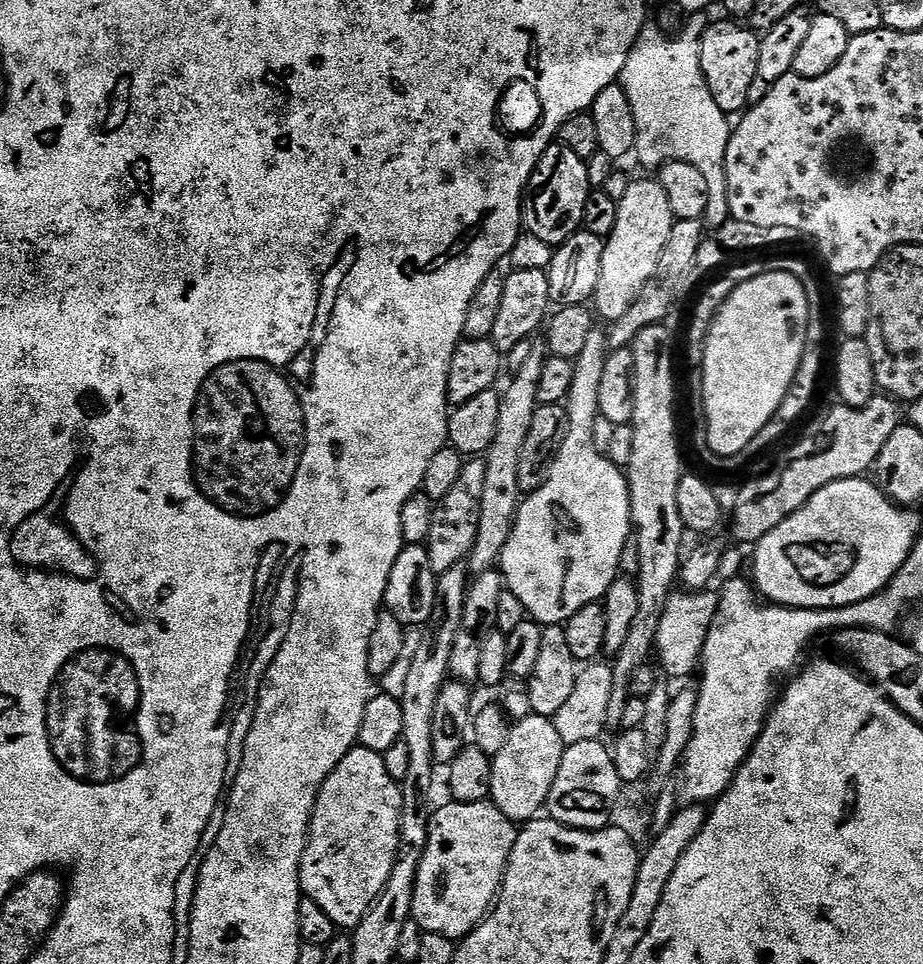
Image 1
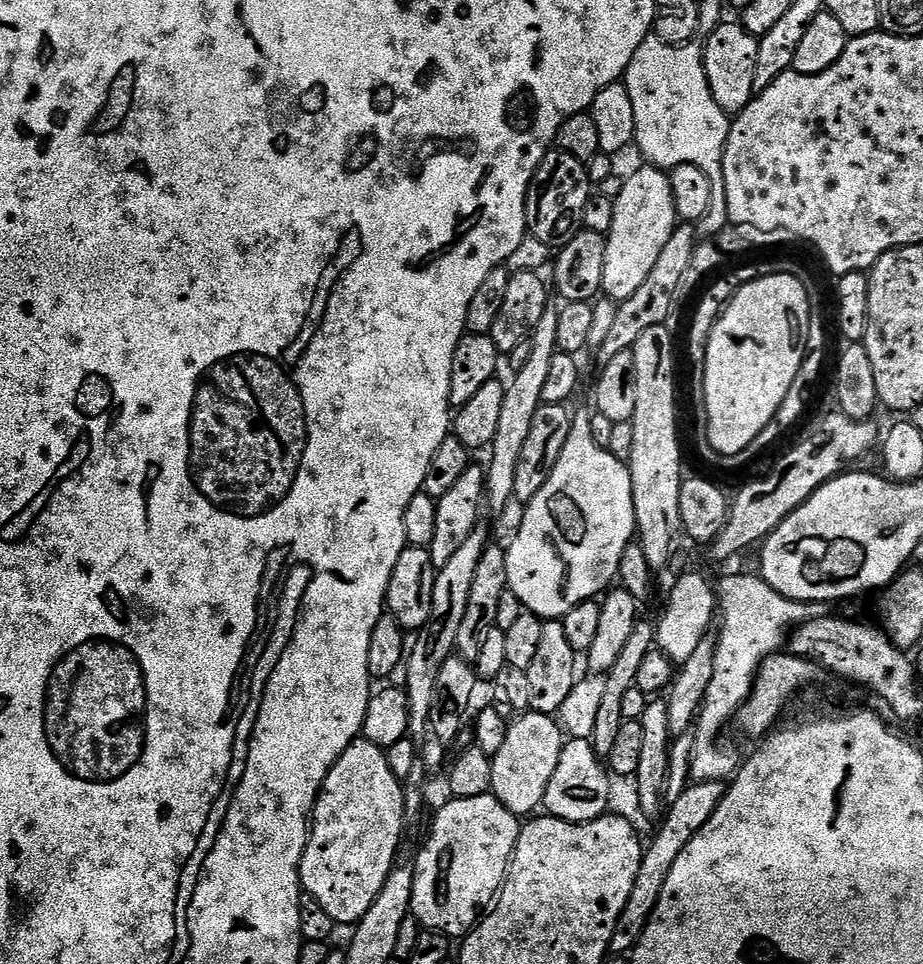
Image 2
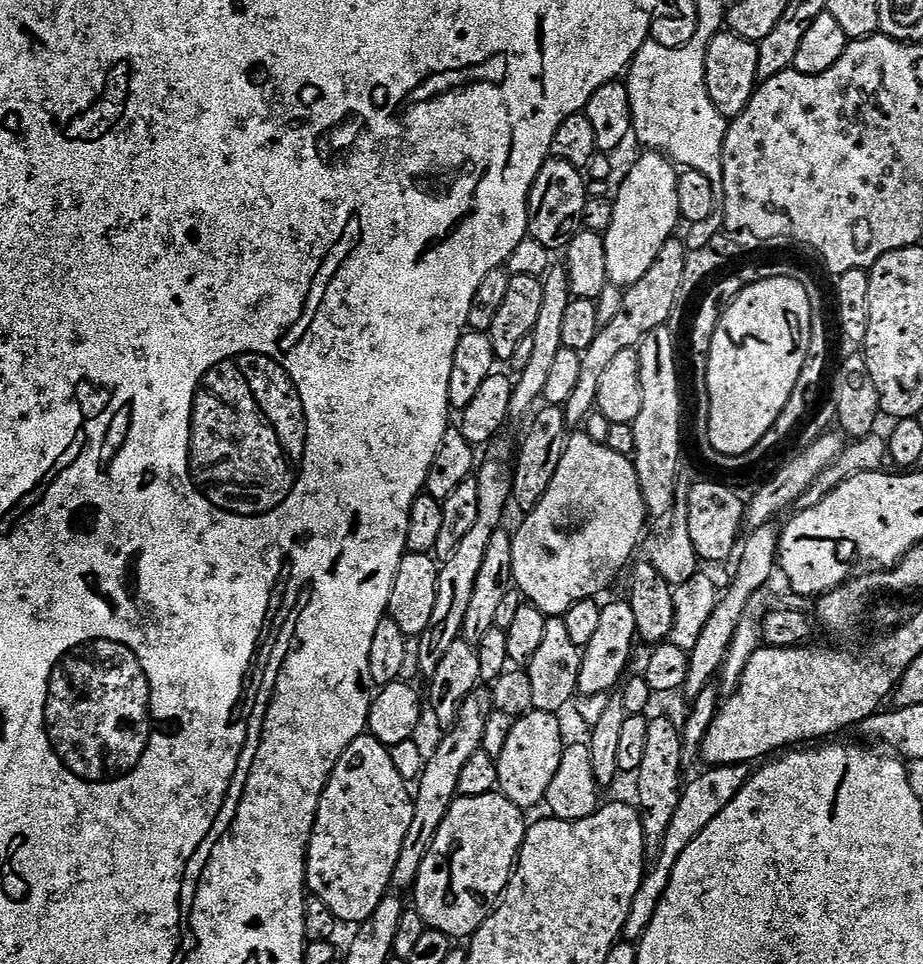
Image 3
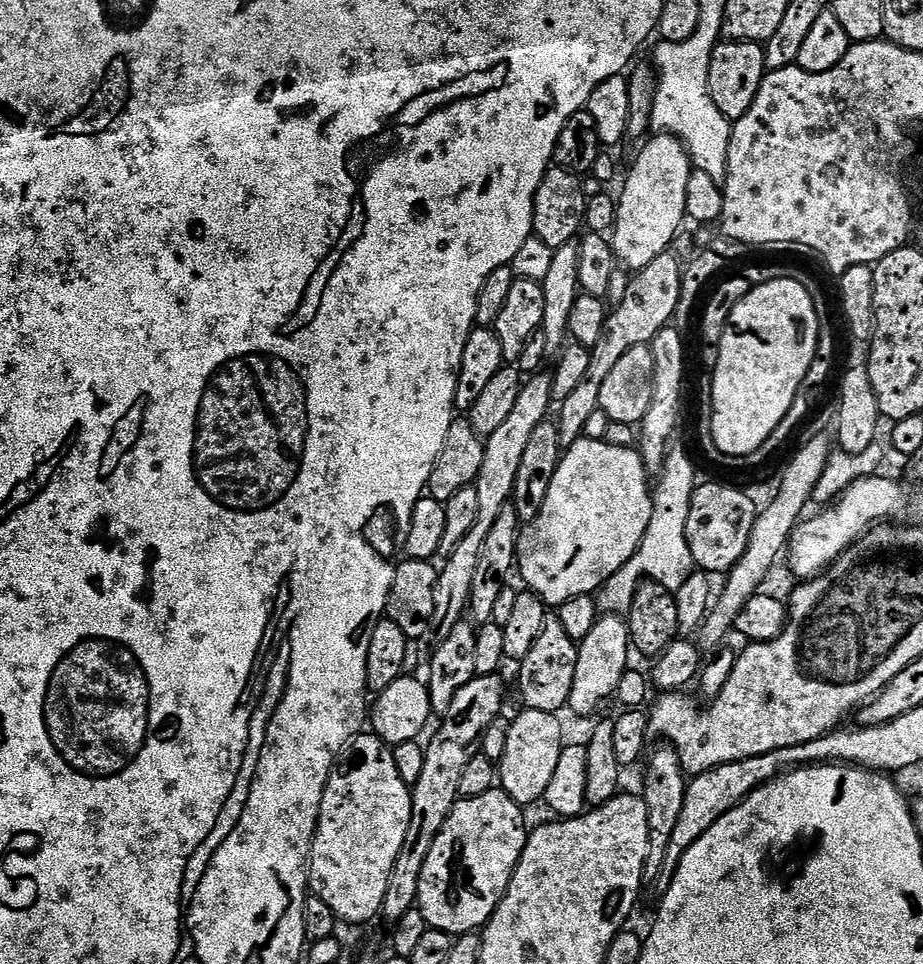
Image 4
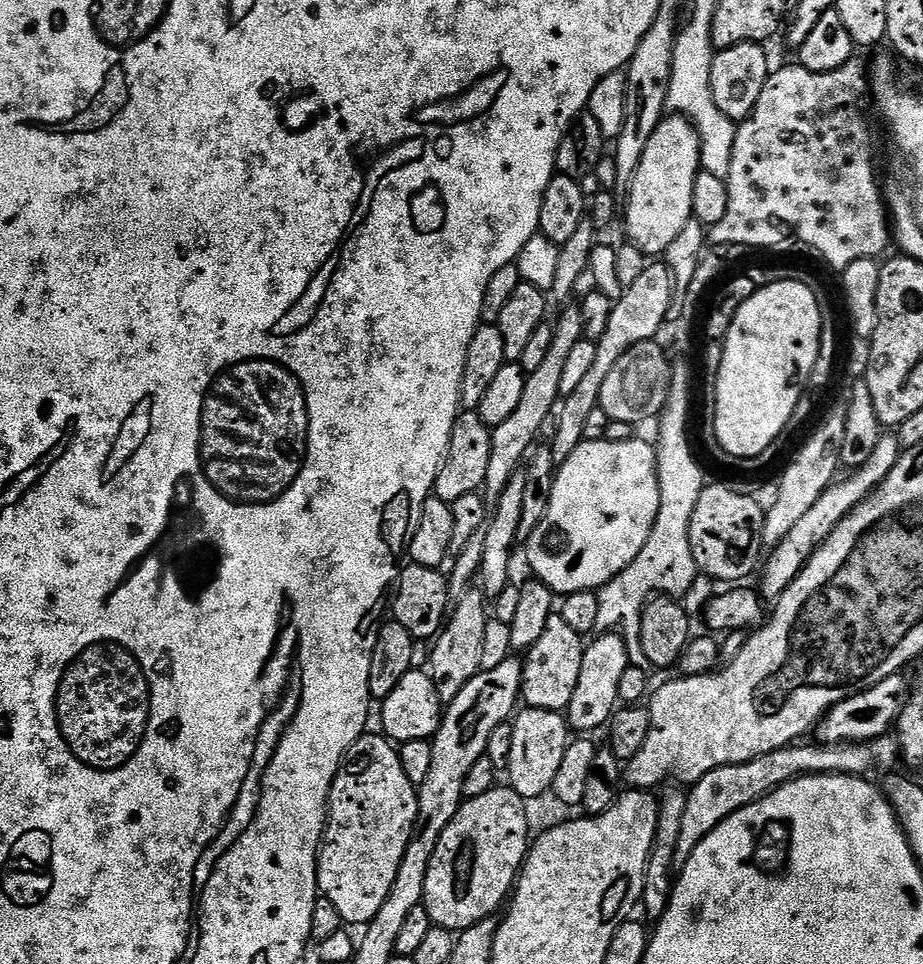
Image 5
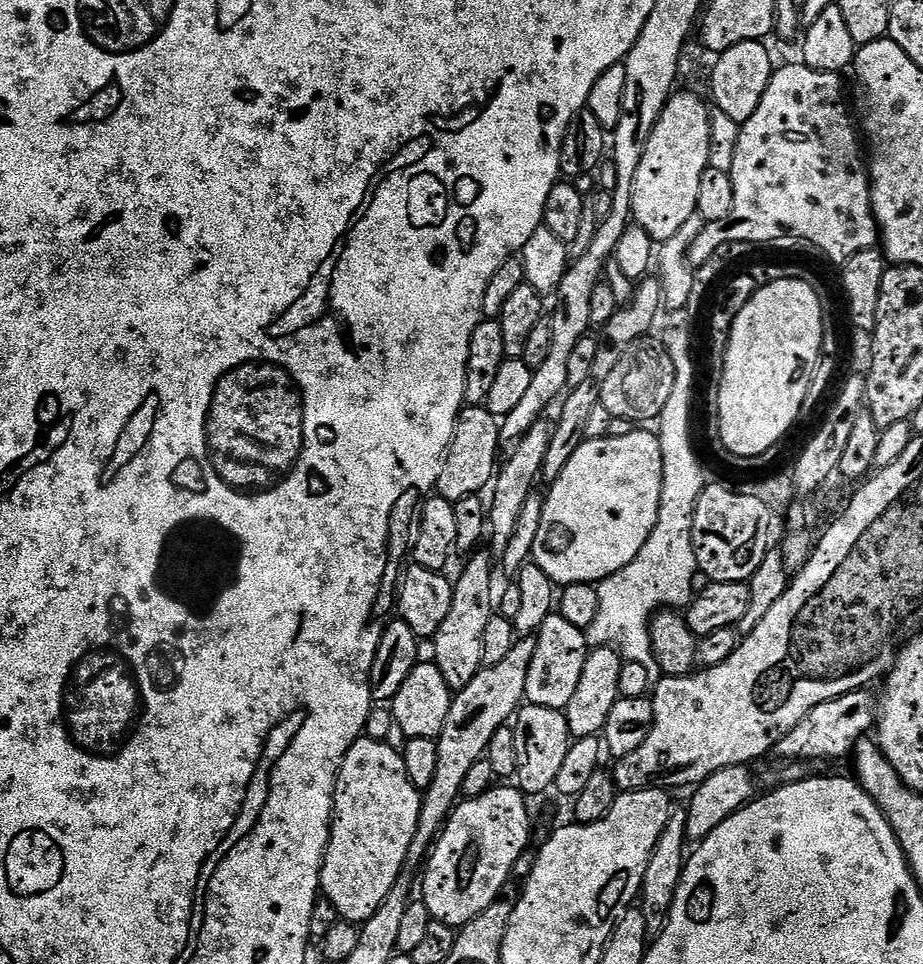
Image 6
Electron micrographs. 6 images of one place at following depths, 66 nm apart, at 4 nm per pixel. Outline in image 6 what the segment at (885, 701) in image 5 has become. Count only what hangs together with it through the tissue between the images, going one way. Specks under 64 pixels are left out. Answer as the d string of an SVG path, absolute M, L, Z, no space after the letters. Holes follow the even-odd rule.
M861 690L859 692L851 692L850 694L842 694L838 698L834 698L830 702L822 702L822 706L814 706L814 710L810 710L810 714L808 717L806 717L802 722L798 722L798 726L794 726L794 730L790 730L790 734L786 734L786 738L782 738L779 740L778 743L776 743L776 747L774 749L775 755L780 755L780 756L785 756L785 761L788 762L817 762L816 760L824 760L829 756L830 759L832 760L840 760L849 755L851 753L852 749L855 747L855 744L858 743L861 738L867 737L869 735L868 732L877 727L878 724L878 700L877 697L874 695L873 697L871 696L871 691L868 690Z

